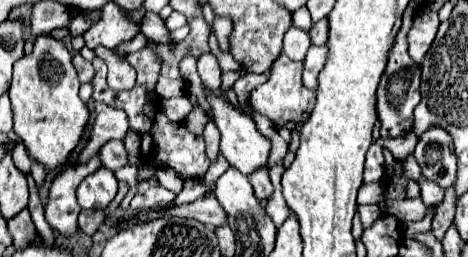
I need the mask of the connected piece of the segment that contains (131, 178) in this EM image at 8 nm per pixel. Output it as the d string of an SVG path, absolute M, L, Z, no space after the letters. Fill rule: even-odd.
M124 166L116 172L116 178L126 182L130 188L134 188L138 184L138 168L136 166Z

